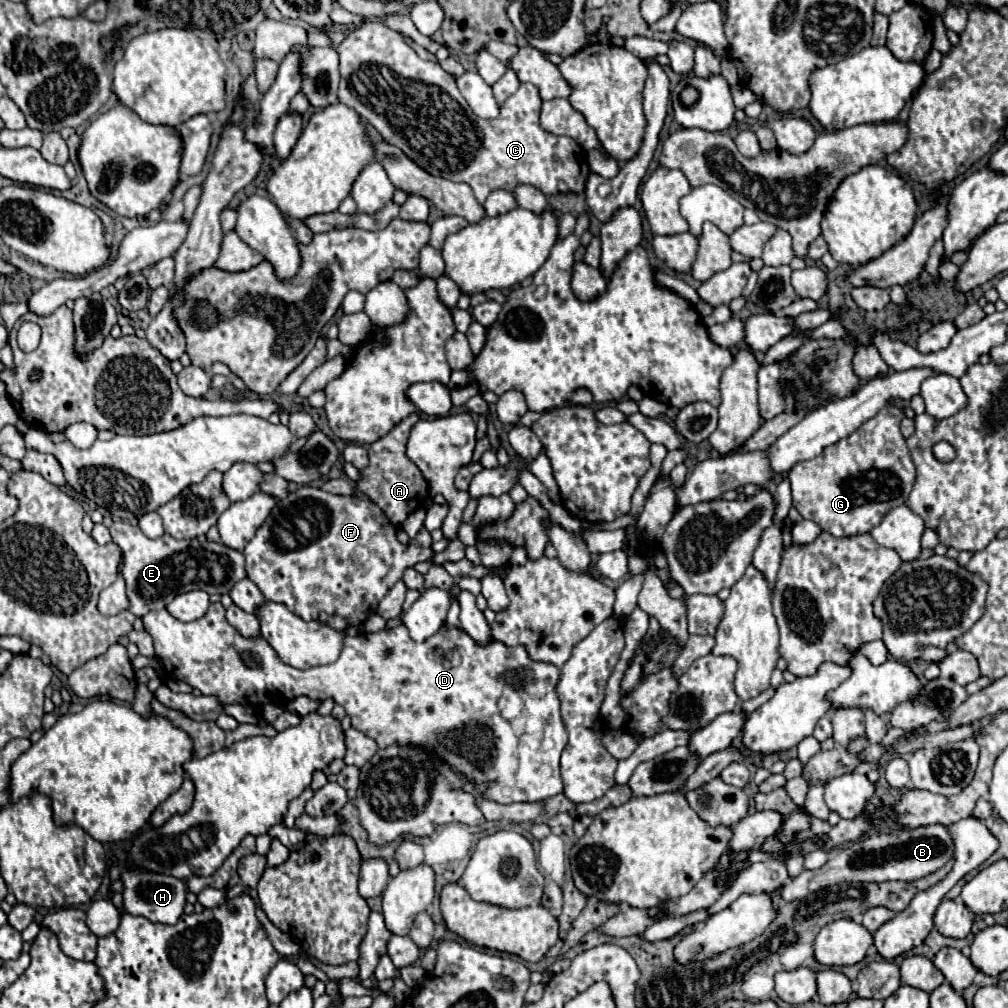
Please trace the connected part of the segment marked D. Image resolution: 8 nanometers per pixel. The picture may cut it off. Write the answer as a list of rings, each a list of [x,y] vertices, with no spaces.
[[[212,603],[204,617],[190,623],[174,619],[166,609],[152,611],[144,615],[144,627],[154,637],[154,649],[164,663],[166,675],[176,681],[186,681],[190,687],[200,689],[202,695],[214,695],[222,705],[250,705],[260,709],[266,703],[286,705],[300,695],[316,701],[332,697],[346,709],[352,727],[374,739],[378,747],[384,749],[392,743],[420,745],[440,753],[454,771],[464,773],[472,781],[494,781],[496,785],[484,793],[490,801],[544,801],[562,793],[560,753],[568,743],[568,733],[560,717],[560,699],[556,695],[560,669],[556,665],[532,661],[528,653],[524,653],[524,647],[508,649],[498,641],[482,647],[462,629],[450,629],[448,625],[428,641],[416,643],[408,635],[408,629],[400,625],[388,631],[364,631],[356,637],[346,637],[338,661],[298,671],[284,665],[264,637],[244,639],[236,633],[226,621],[222,603]]]

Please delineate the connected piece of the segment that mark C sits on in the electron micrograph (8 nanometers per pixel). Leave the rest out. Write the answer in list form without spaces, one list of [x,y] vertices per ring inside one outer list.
[[[368,21],[360,29],[348,31],[336,51],[340,55],[342,75],[338,91],[340,103],[352,107],[382,135],[386,143],[398,147],[408,159],[430,175],[468,183],[480,203],[484,203],[492,191],[514,191],[518,185],[532,185],[544,195],[584,195],[584,183],[590,175],[586,151],[574,139],[552,135],[540,127],[538,119],[542,99],[532,83],[520,83],[520,89],[508,97],[508,101],[504,101],[500,115],[488,121],[472,113],[450,73],[446,73],[434,61],[420,59],[404,41],[402,33],[388,29],[382,21]]]

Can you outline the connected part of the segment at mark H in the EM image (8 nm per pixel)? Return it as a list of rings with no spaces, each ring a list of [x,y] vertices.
[[[122,871],[122,881],[124,881],[122,911],[132,915],[142,915],[142,917],[148,917],[150,921],[166,923],[166,925],[174,925],[184,913],[186,885],[182,881],[176,881],[176,877],[164,877],[158,873],[124,873]]]

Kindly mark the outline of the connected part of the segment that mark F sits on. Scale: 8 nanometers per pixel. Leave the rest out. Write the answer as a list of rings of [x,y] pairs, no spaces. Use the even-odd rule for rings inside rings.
[[[300,487],[298,491],[290,493],[284,501],[278,501],[276,507],[272,509],[272,513],[268,515],[268,519],[264,521],[264,525],[256,531],[254,539],[246,545],[244,549],[244,557],[246,557],[246,571],[248,571],[248,579],[252,579],[258,589],[264,593],[264,597],[268,601],[276,601],[276,603],[284,603],[288,609],[292,609],[296,615],[300,615],[302,619],[306,621],[312,621],[312,619],[318,619],[320,613],[326,613],[326,621],[328,625],[332,625],[334,629],[344,629],[348,625],[362,625],[370,615],[376,613],[380,601],[384,599],[384,595],[396,585],[396,581],[404,575],[406,569],[414,567],[418,561],[430,561],[432,559],[432,549],[424,549],[424,547],[412,547],[412,545],[402,545],[398,539],[396,539],[396,527],[388,521],[388,517],[384,515],[384,511],[370,499],[360,499],[360,497],[342,497],[342,495],[332,495],[332,493],[326,493],[318,487]]]

